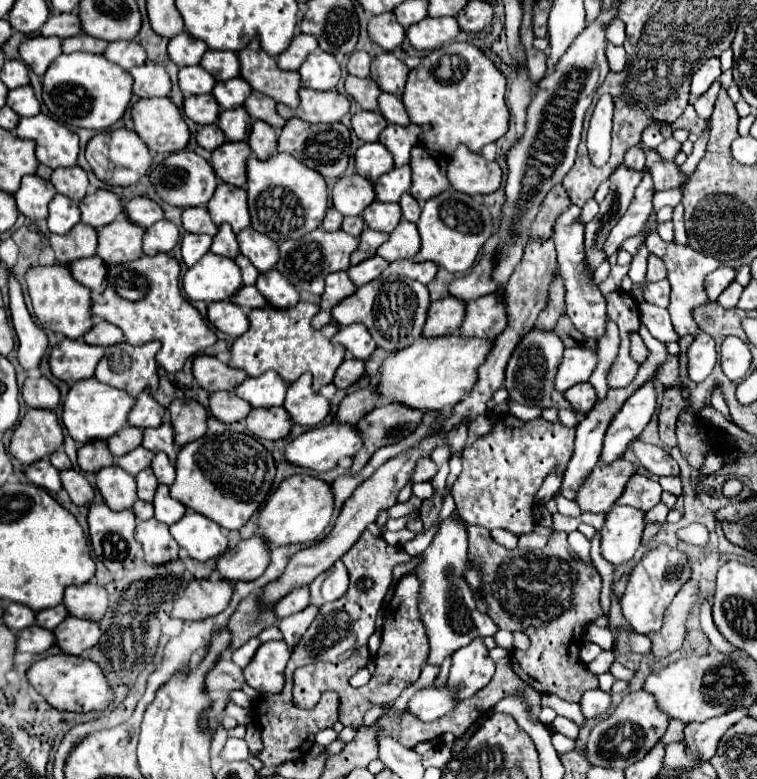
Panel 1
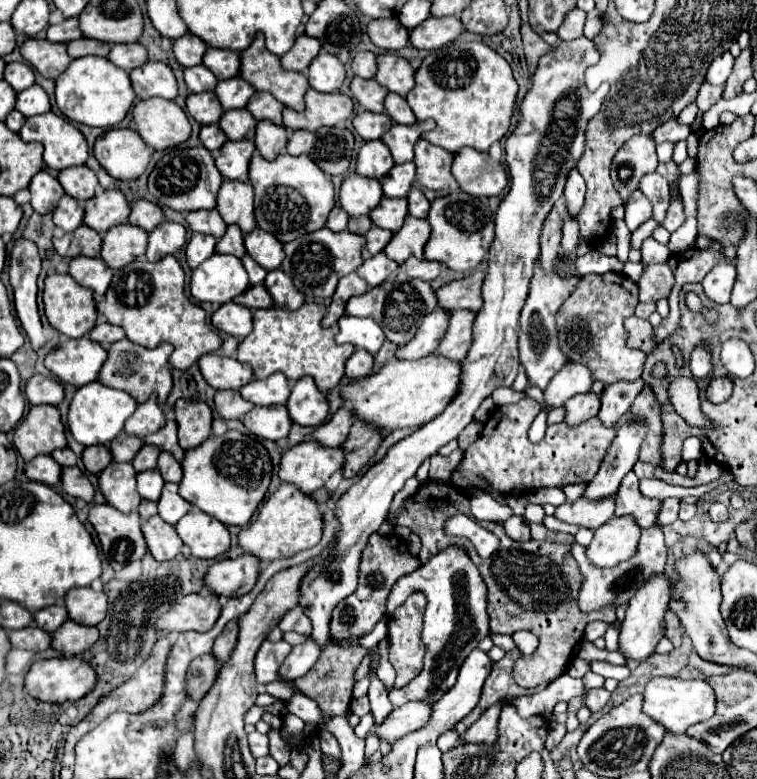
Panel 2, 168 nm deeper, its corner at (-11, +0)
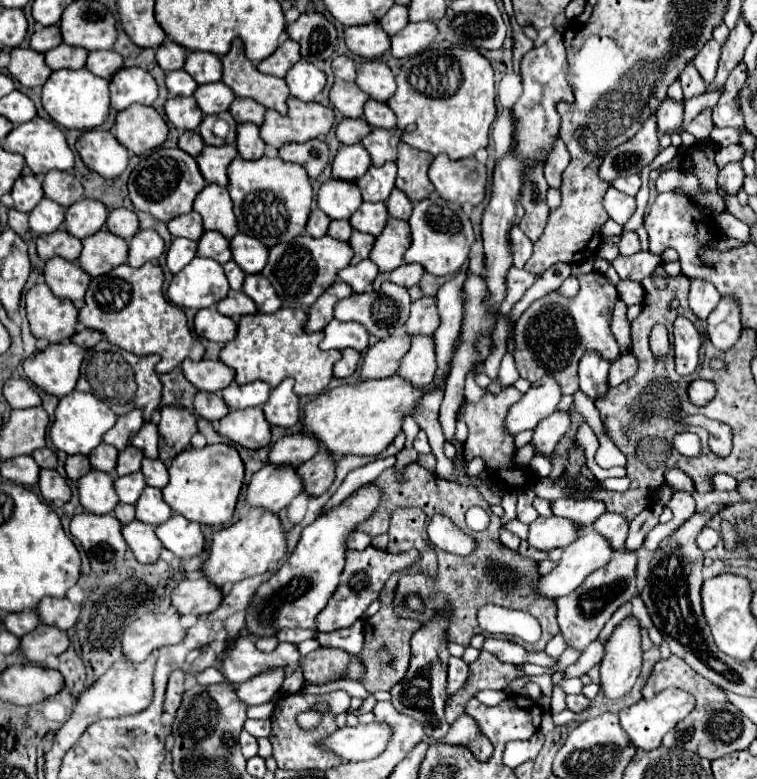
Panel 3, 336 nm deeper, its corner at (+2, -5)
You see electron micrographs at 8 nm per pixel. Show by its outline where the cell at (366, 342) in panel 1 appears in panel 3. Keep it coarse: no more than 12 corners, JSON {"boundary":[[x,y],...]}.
{"boundary":[[332,320],[320,350],[358,352],[368,348],[368,332],[358,322]]}

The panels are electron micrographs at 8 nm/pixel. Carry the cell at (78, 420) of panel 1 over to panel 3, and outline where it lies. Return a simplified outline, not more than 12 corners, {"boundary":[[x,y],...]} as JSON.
{"boundary":[[86,392],[60,398],[50,440],[90,454],[116,424],[110,406]]}

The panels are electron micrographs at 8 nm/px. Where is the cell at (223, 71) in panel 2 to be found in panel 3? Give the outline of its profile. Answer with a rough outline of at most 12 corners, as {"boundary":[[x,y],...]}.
{"boundary":[[190,52],[184,70],[198,82],[222,80],[220,58]]}

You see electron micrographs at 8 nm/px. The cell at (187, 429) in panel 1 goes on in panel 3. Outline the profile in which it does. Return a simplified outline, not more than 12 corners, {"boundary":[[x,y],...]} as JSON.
{"boundary":[[180,406],[160,414],[160,460],[190,448],[196,416]]}

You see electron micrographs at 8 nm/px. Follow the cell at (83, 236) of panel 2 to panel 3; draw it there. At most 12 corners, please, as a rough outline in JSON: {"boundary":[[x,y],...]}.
{"boundary":[[66,230],[36,240],[42,260],[62,256],[76,262],[82,242]]}

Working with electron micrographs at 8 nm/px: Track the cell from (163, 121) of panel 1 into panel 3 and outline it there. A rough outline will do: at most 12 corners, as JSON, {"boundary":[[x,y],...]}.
{"boundary":[[152,106],[118,112],[114,136],[144,154],[166,142],[168,124]]}

